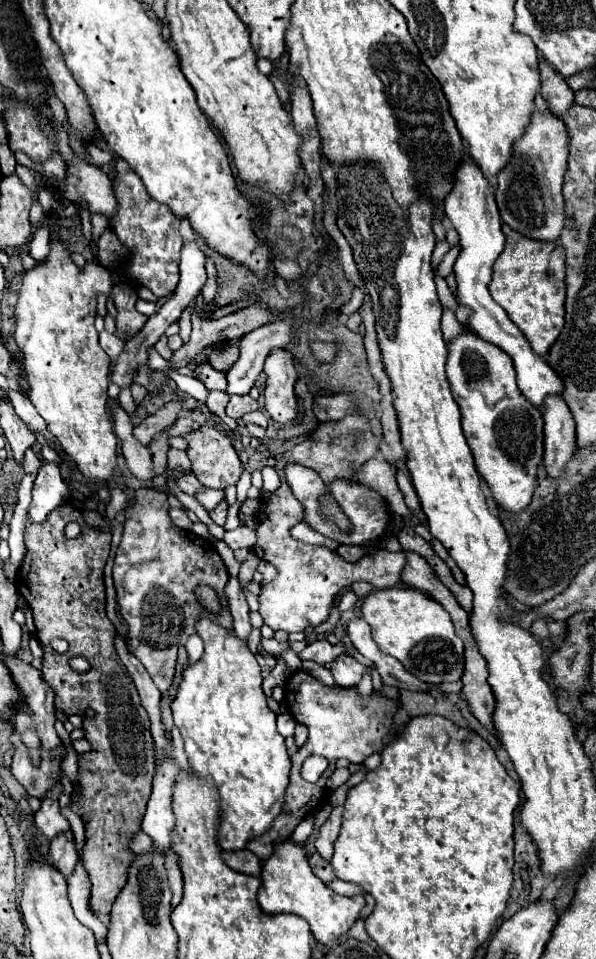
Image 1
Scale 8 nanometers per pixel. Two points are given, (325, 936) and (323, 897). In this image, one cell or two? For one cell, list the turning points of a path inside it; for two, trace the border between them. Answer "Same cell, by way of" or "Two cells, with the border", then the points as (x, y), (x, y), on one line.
Same cell, by way of (327, 916)

